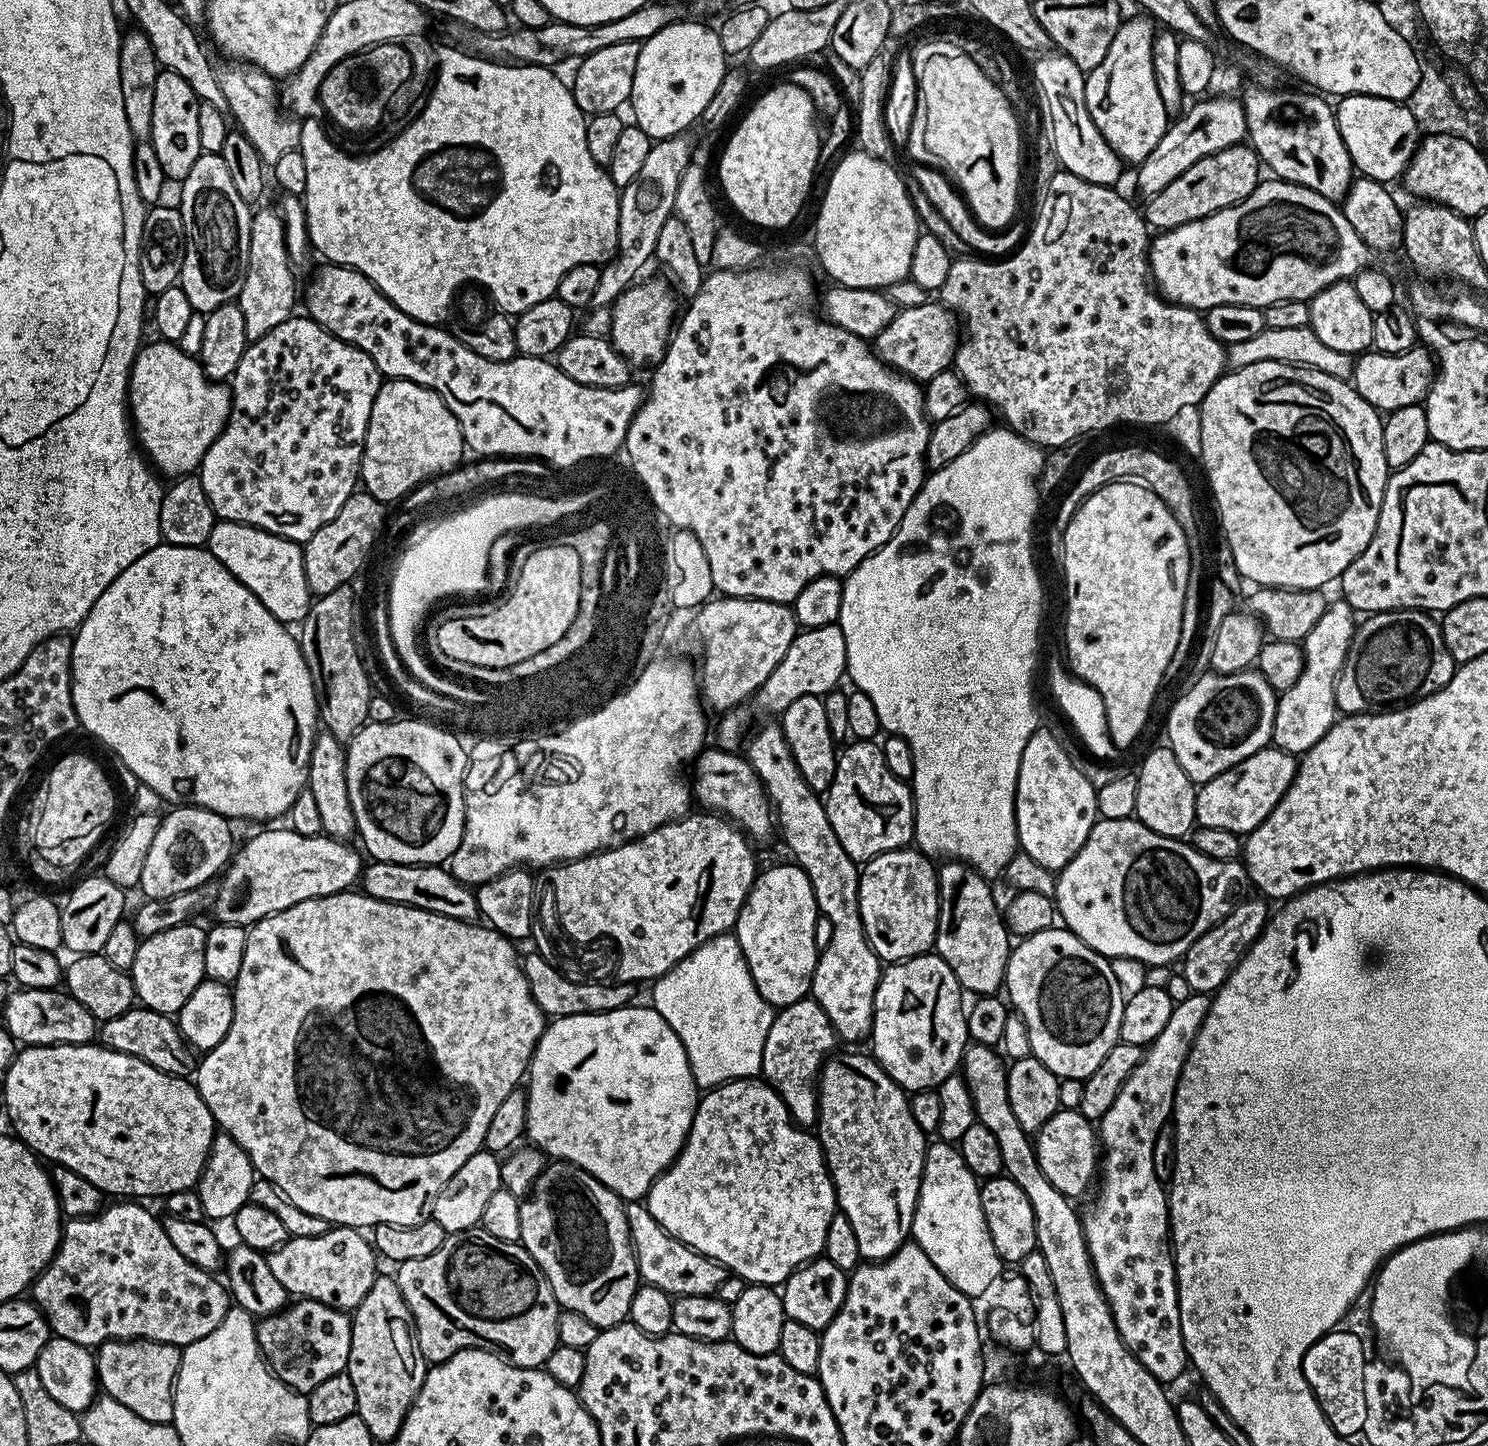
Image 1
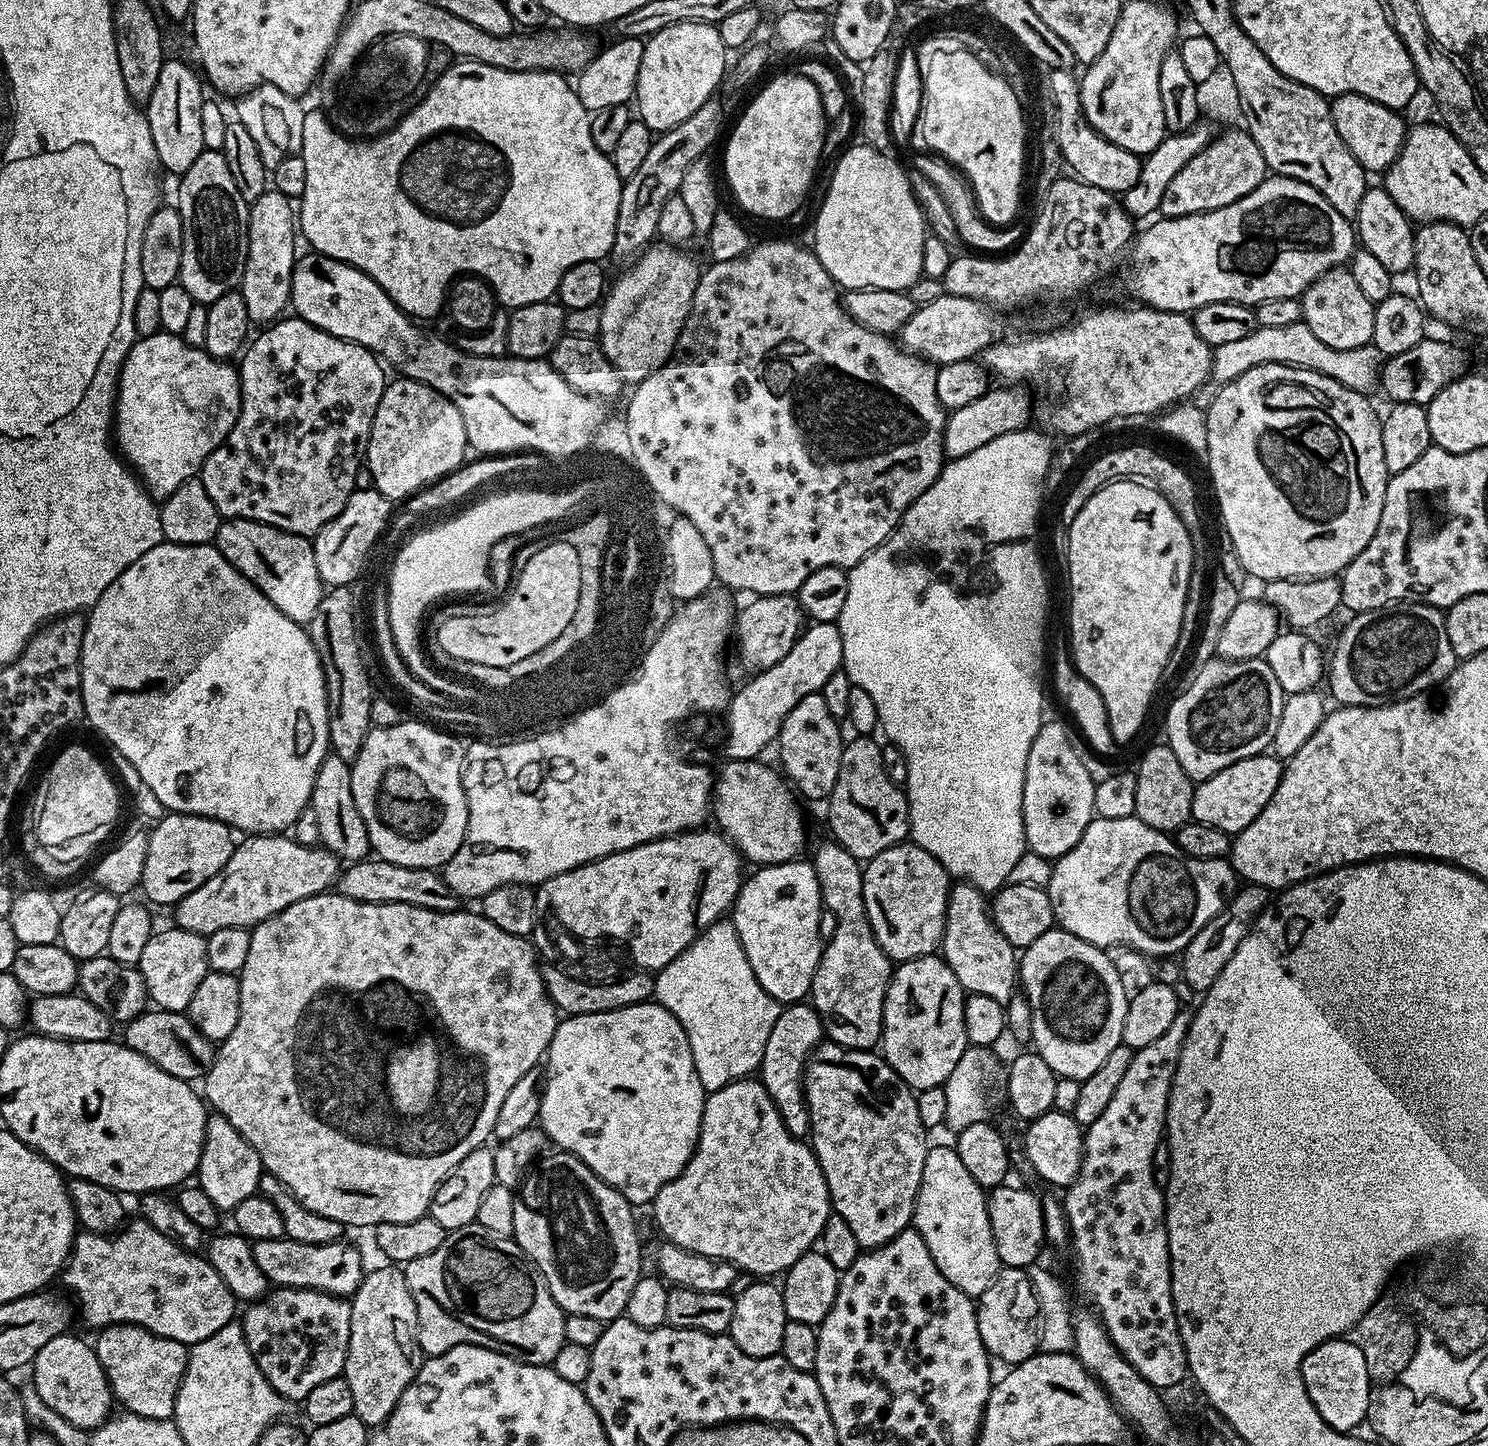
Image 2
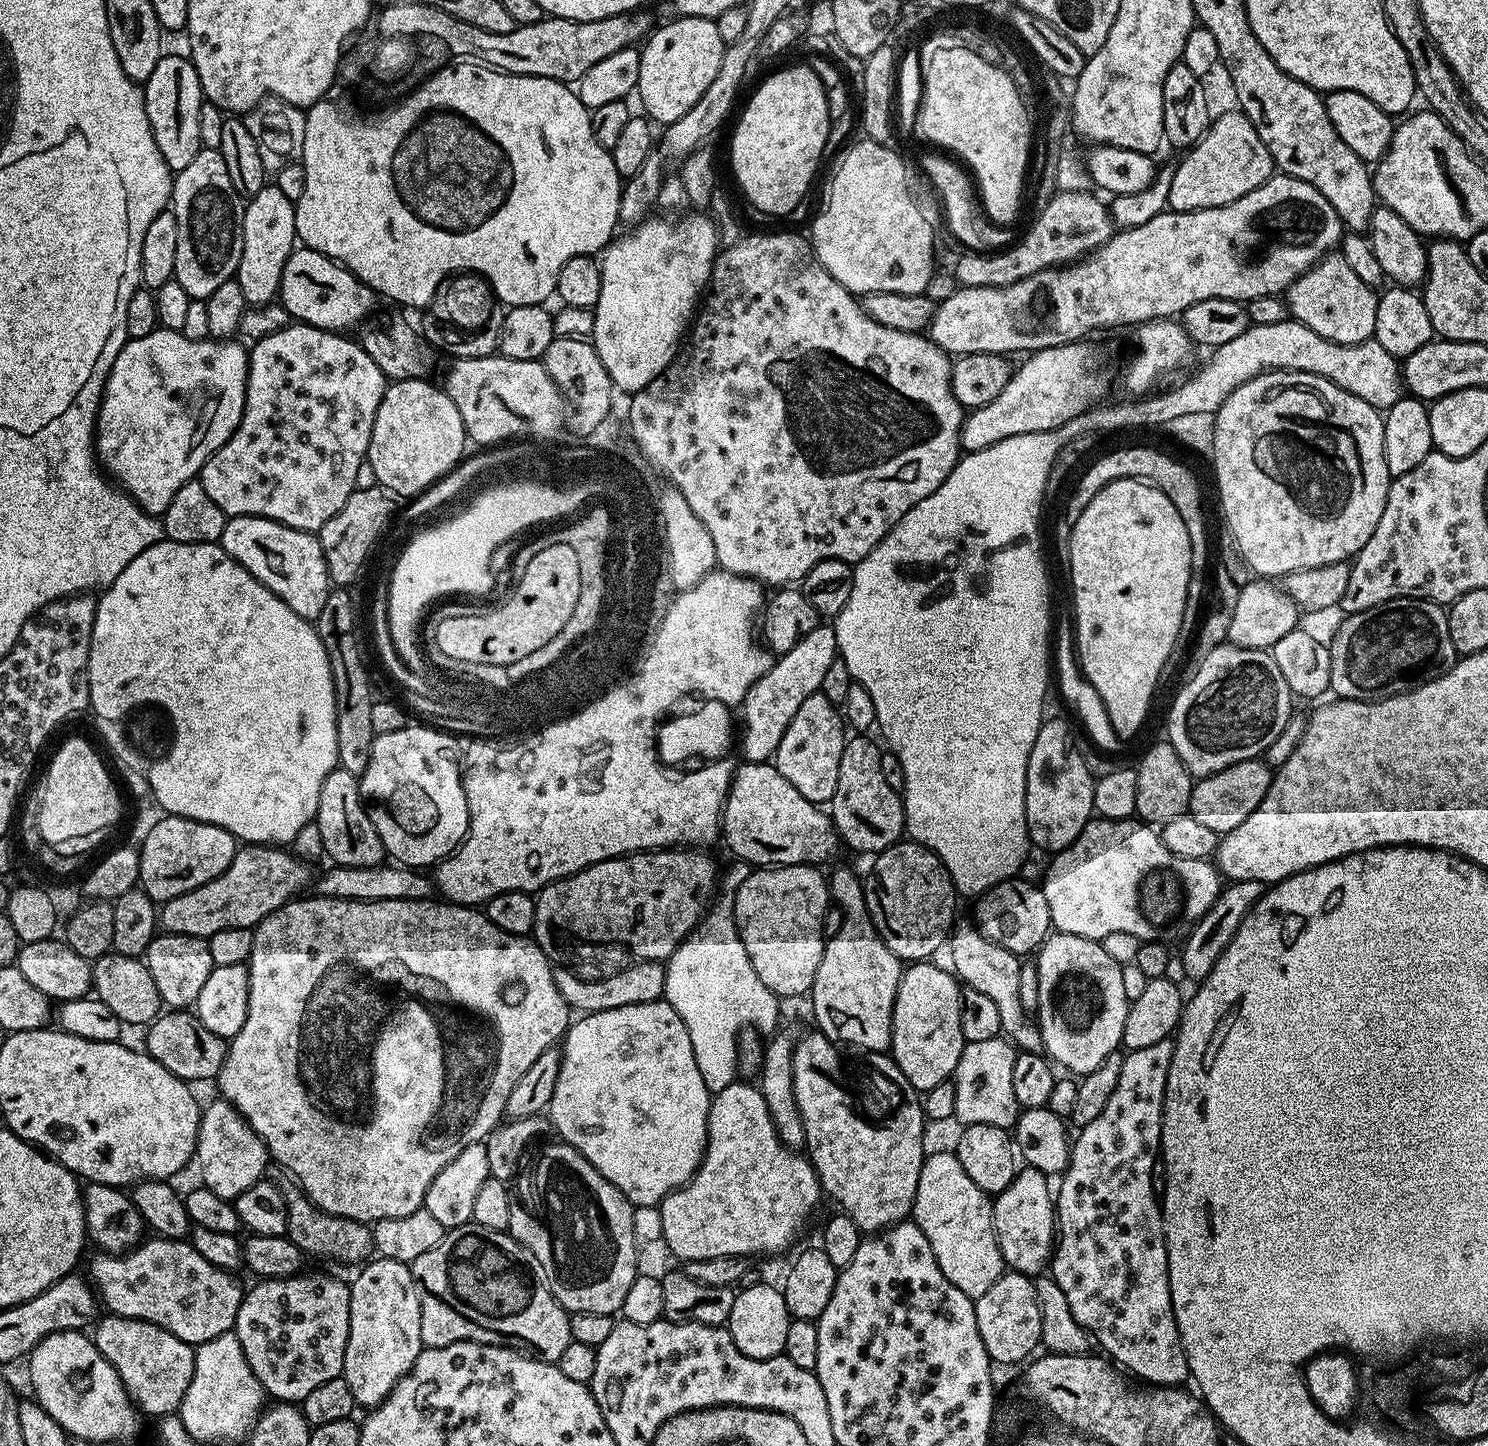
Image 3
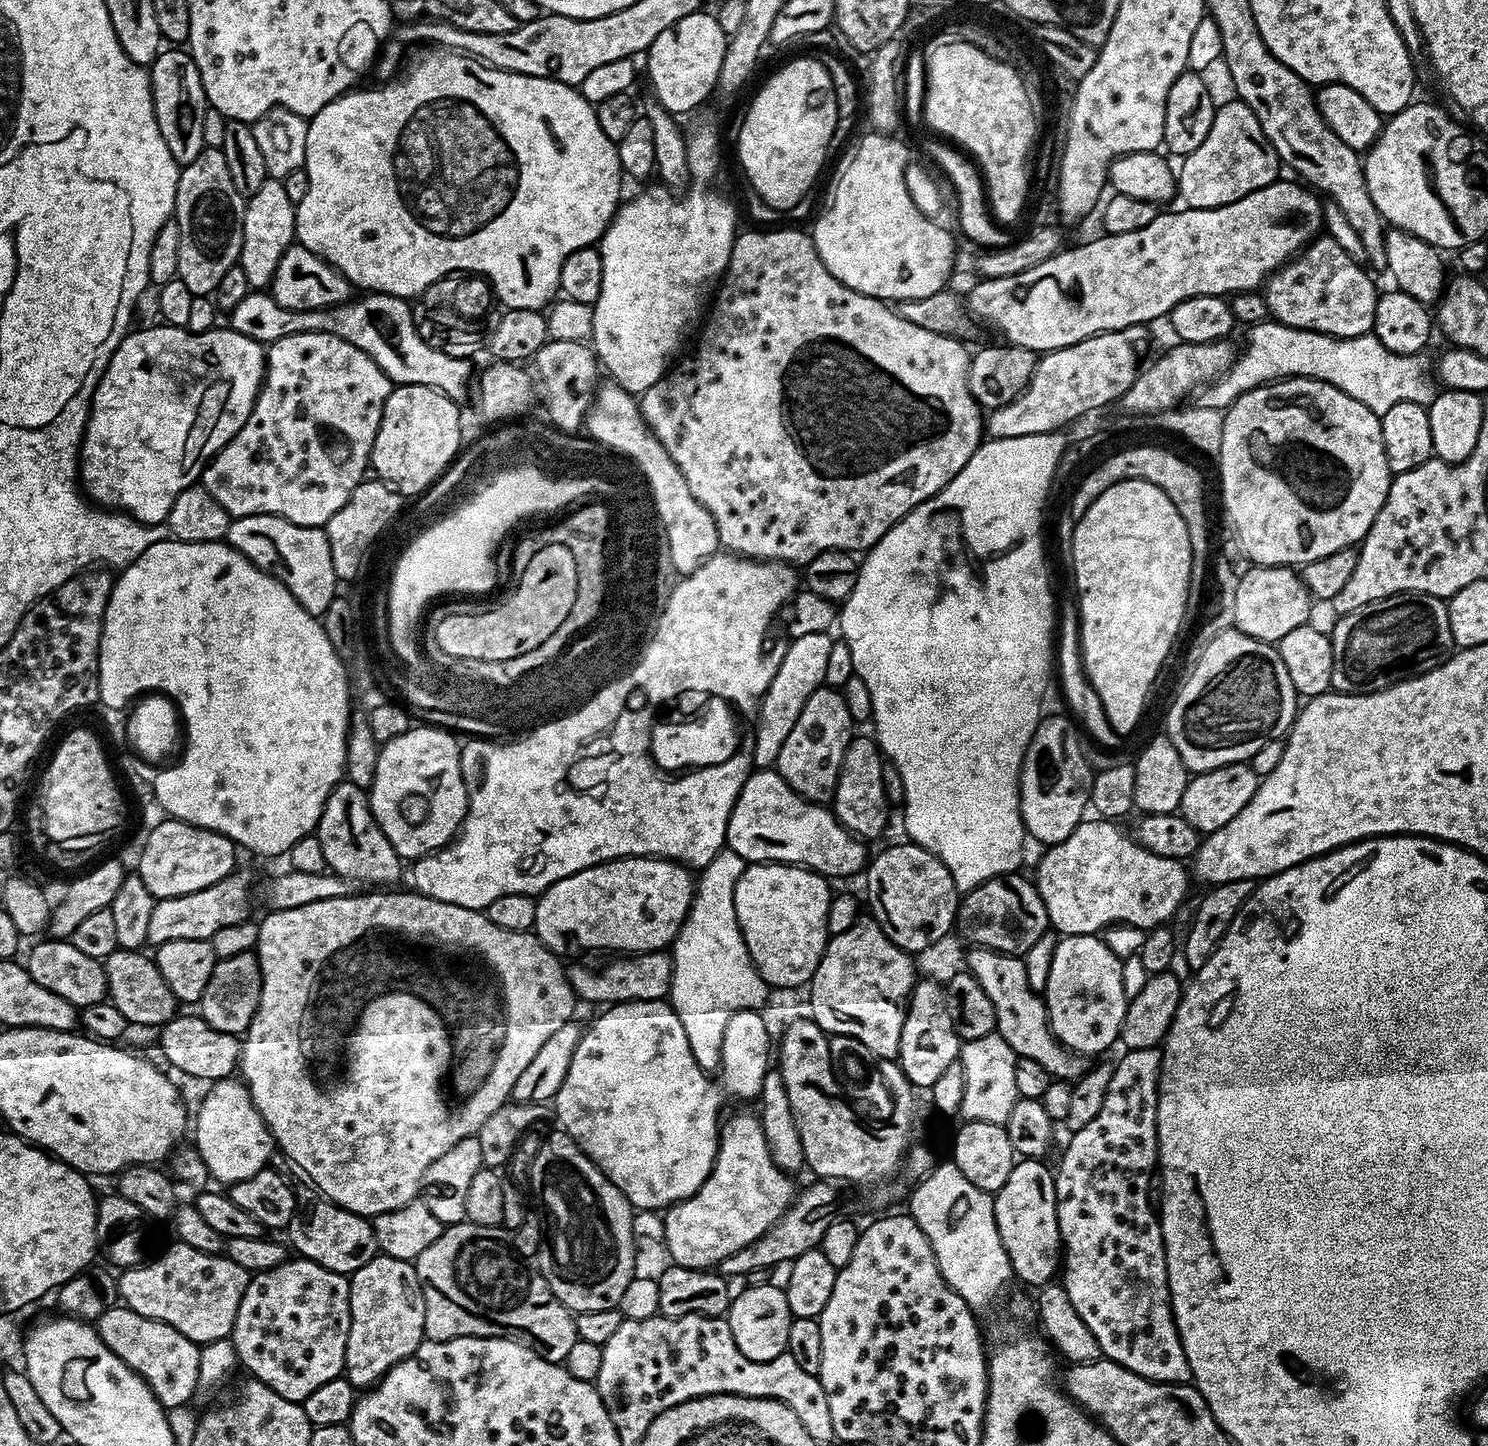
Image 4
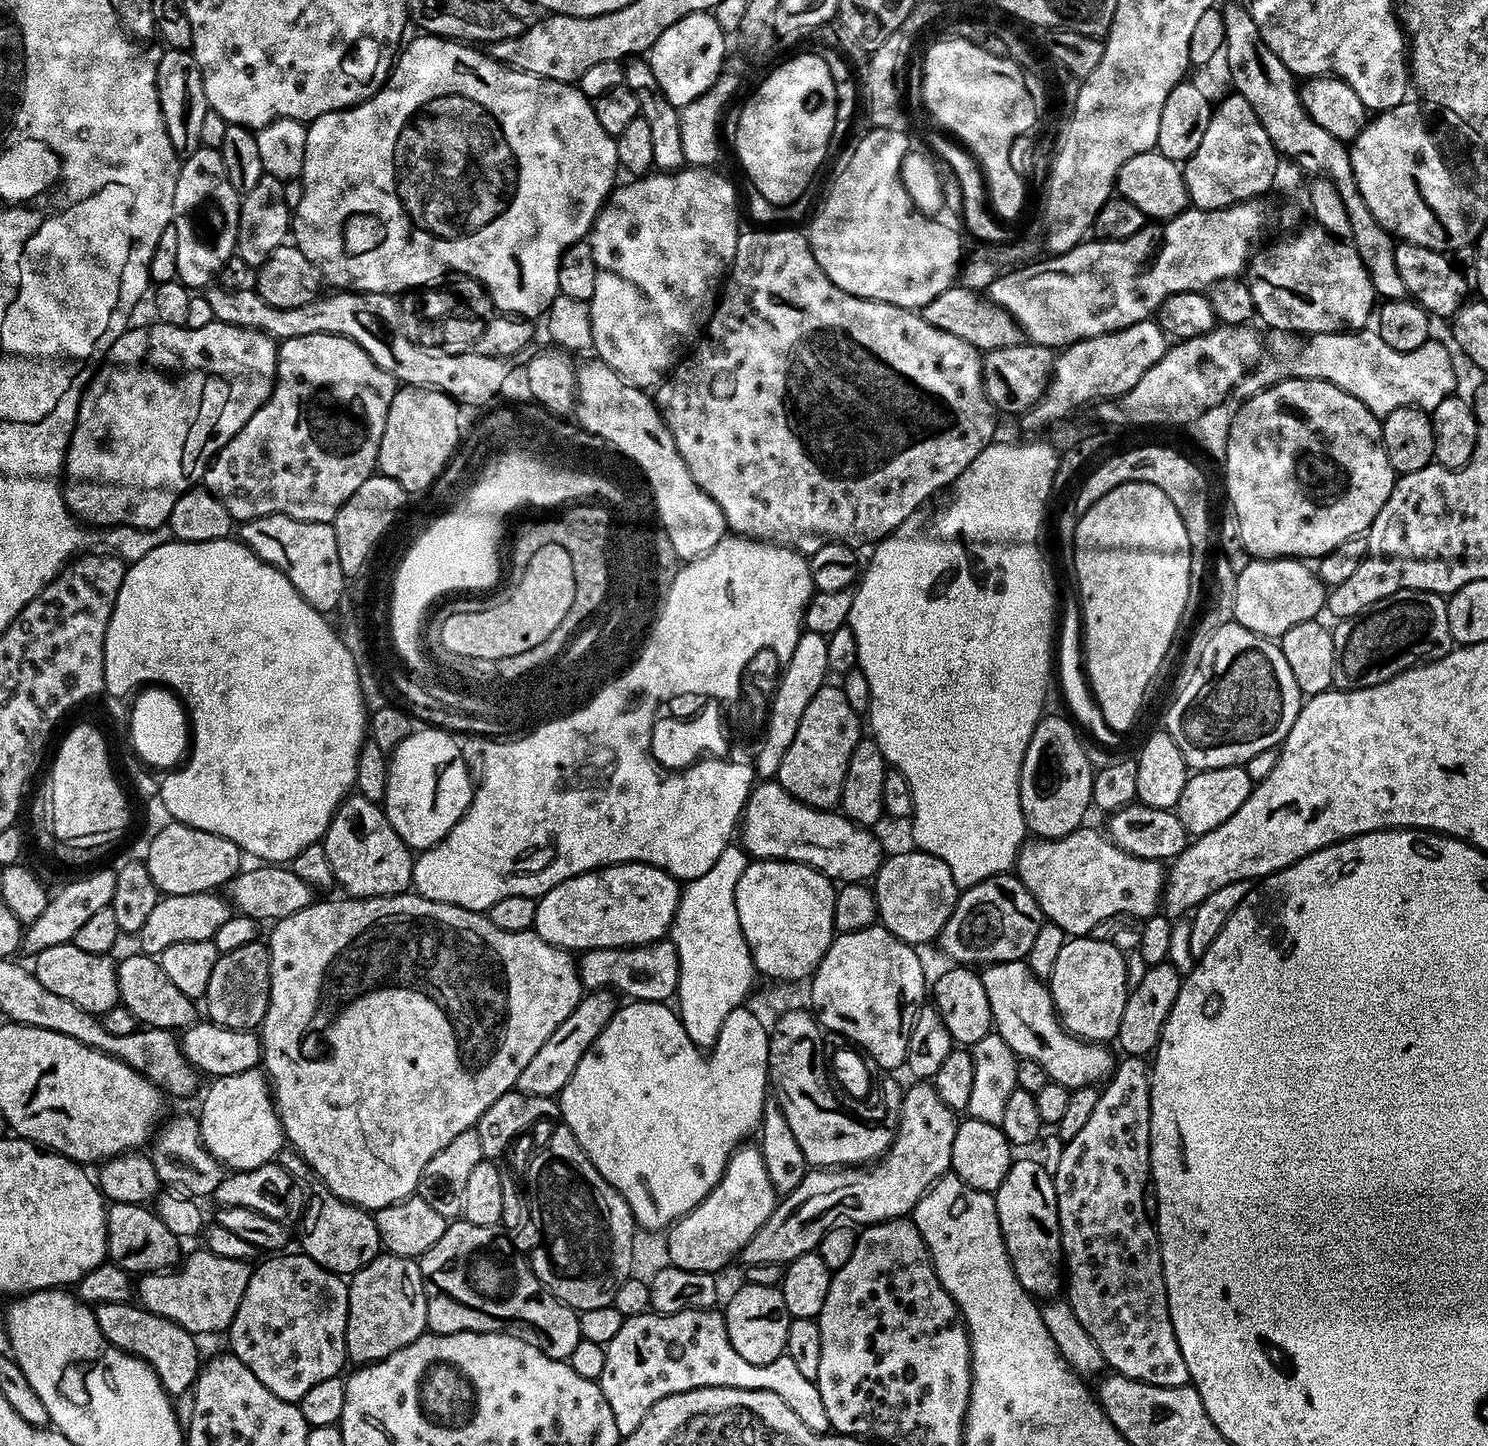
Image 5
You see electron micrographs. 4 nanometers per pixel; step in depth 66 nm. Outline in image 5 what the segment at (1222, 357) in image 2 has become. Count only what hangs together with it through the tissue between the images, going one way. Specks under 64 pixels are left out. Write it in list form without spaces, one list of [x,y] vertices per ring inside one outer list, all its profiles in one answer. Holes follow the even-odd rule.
[[[1272,330],[1266,336],[1266,356],[1266,365],[1276,375],[1273,377],[1325,380],[1358,398],[1378,418],[1399,408],[1431,410],[1457,391],[1452,356],[1436,338],[1429,338],[1418,350],[1403,352],[1386,346],[1375,330],[1313,332],[1305,336]]]

